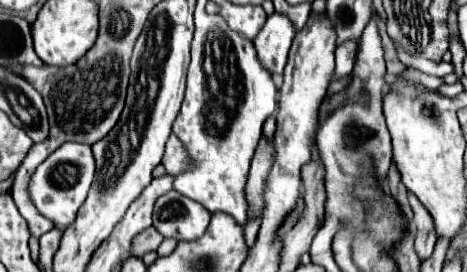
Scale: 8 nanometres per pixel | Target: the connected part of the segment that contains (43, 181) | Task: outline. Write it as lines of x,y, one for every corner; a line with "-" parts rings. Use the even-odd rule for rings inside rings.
65,143
61,145
57,151
53,151
31,175
29,181
29,197
33,201
33,205
37,207
37,211
51,219
55,229
67,229
77,215
77,209
83,205
87,193
89,193
89,185
93,183
93,175
95,175
95,161
93,161
93,153
89,145
81,145
81,143

